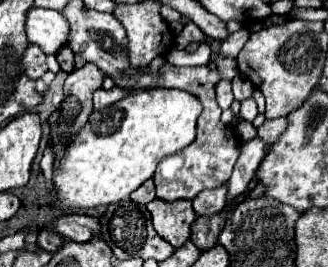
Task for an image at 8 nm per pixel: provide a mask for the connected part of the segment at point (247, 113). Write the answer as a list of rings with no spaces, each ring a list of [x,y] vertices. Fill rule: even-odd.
[[[246,99],[246,101],[242,101],[240,117],[242,117],[244,121],[254,121],[256,115],[258,115],[258,111],[256,111],[256,101],[254,101],[254,99]]]

